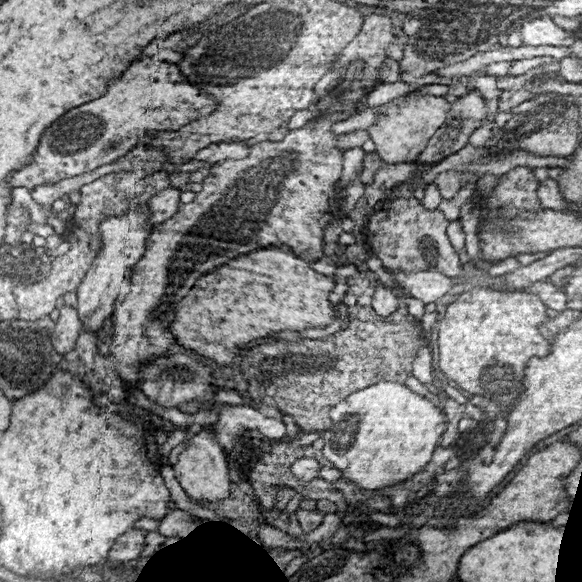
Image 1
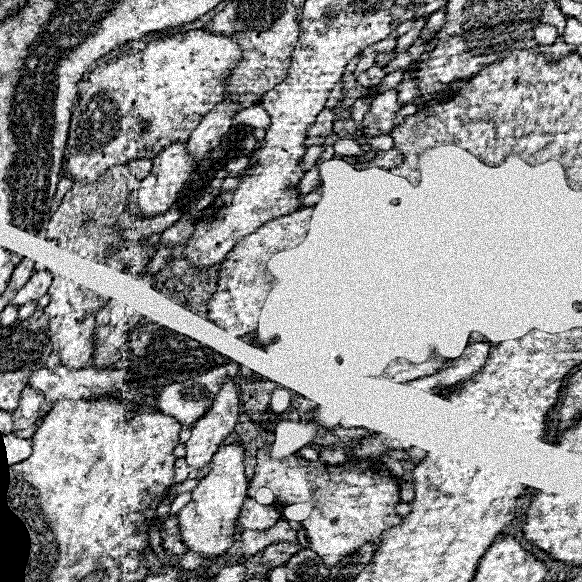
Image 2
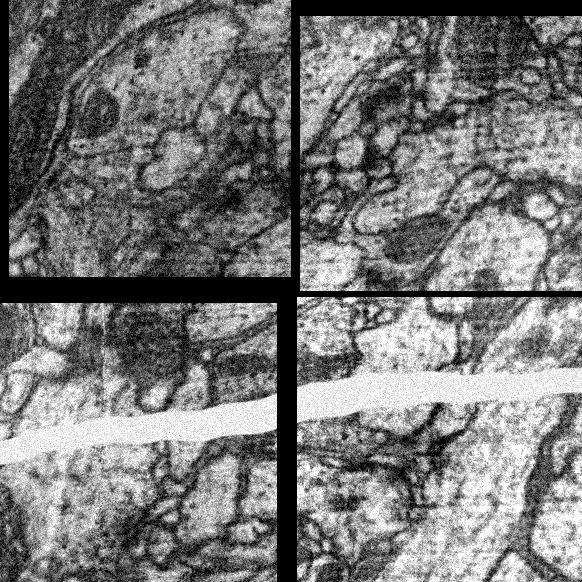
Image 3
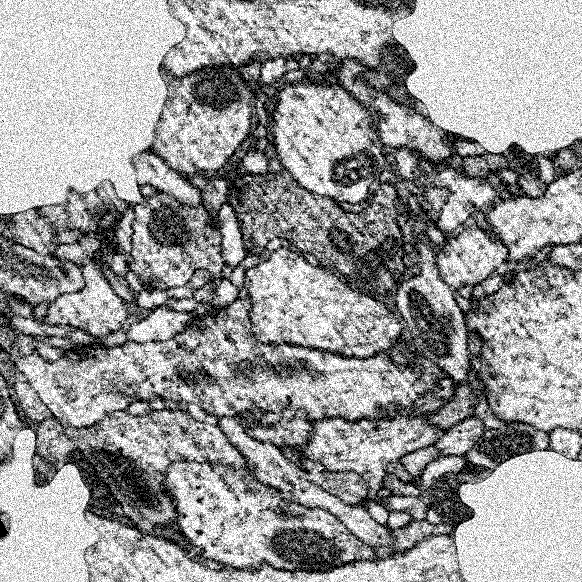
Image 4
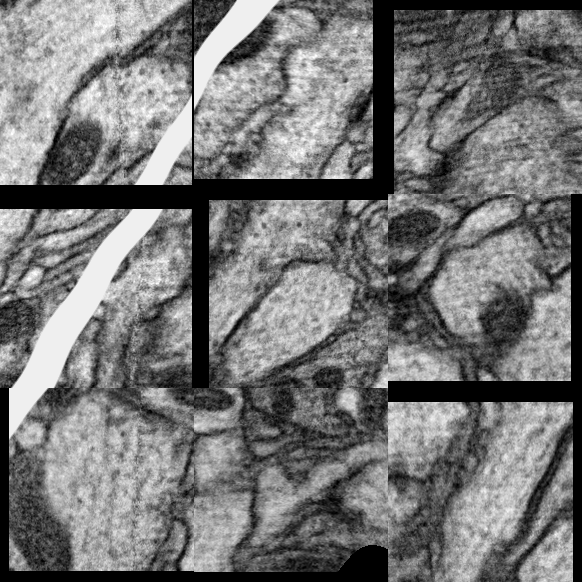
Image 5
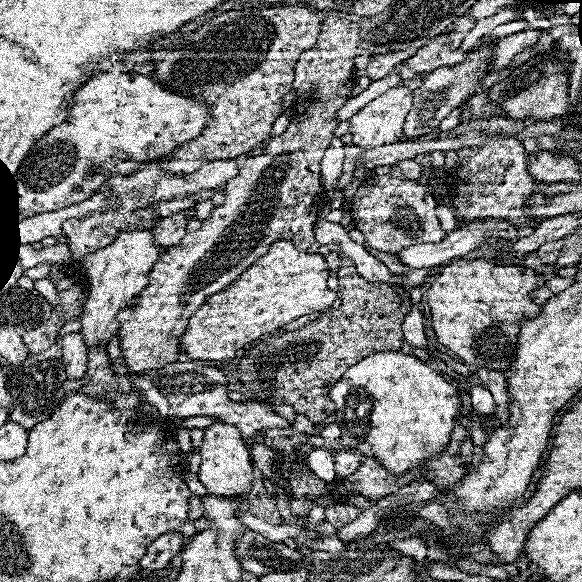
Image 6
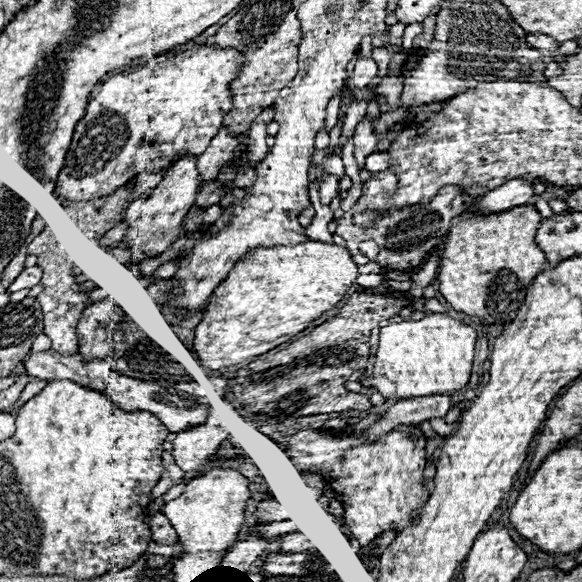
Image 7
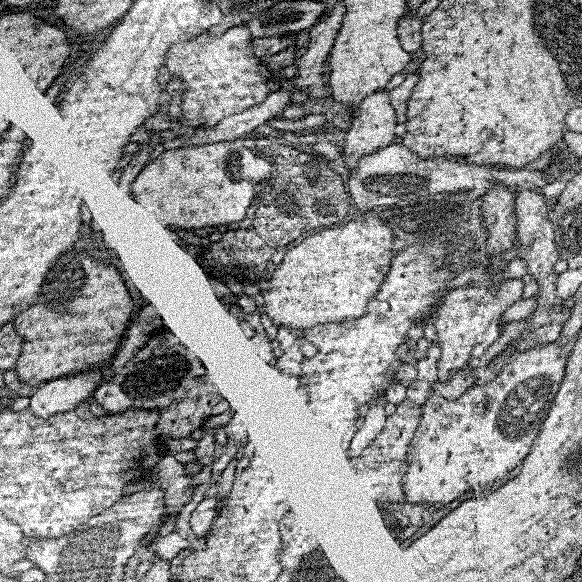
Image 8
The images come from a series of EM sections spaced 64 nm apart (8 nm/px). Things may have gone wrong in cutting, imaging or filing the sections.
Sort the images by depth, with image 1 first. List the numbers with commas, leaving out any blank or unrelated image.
1, 6, 4, 5, 8, 7, 2, 3

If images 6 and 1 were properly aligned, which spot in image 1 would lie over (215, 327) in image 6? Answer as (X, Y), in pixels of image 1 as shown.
(209, 312)

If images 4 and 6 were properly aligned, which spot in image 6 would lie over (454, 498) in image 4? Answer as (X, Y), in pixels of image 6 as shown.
(27, 310)

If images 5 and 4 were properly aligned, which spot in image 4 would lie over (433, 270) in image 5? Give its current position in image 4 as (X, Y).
(199, 178)

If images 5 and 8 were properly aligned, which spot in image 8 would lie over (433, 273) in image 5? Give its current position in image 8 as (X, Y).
(125, 328)

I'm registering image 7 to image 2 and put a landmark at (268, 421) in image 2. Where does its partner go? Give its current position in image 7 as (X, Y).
(285, 412)

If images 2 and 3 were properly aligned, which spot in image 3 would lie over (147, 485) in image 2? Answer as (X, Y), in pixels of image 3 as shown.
(127, 501)

